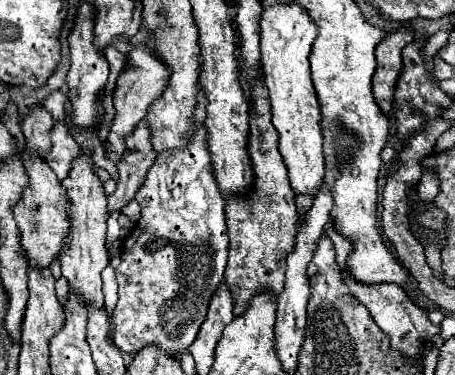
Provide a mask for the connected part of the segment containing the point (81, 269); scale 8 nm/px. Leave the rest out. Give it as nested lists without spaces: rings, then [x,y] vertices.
[[[90,155],[76,157],[70,175],[62,181],[68,195],[68,219],[70,229],[66,233],[66,241],[62,245],[60,263],[62,263],[62,275],[68,279],[70,287],[78,291],[86,305],[104,305],[104,293],[102,293],[102,279],[100,273],[108,265],[106,255],[106,193],[100,183],[100,179],[92,173],[92,159]]]

